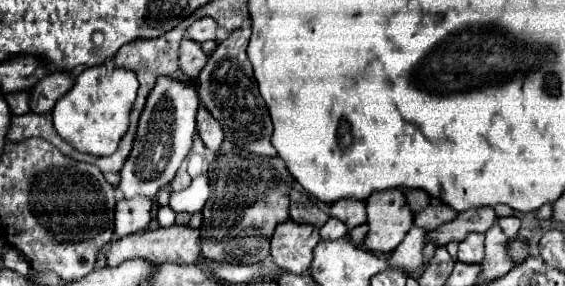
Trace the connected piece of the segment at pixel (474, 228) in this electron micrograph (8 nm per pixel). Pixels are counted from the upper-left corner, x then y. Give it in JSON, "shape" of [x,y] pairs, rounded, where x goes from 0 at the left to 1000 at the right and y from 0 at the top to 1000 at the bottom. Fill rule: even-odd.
{"shape":[[[867,720],[853,727],[832,727],[825,741],[814,741],[800,776],[789,776],[775,804],[758,811],[758,839],[772,846],[775,860],[789,860],[793,846],[807,839],[818,846],[832,811],[860,811],[878,776],[878,741]]]}

